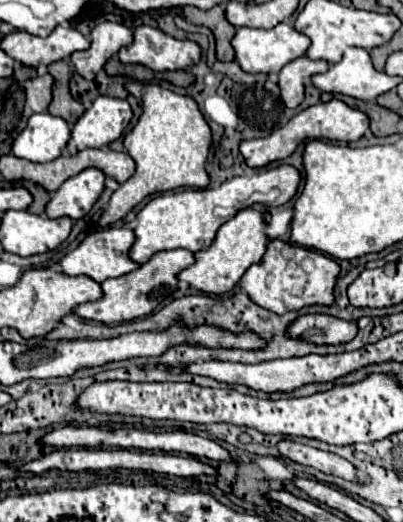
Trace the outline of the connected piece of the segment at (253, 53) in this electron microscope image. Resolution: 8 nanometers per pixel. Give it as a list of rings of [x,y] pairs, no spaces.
[[[278,23],[274,29],[252,29],[240,27],[232,39],[232,47],[236,51],[236,63],[246,69],[246,73],[278,73],[286,63],[306,55],[310,47],[310,39],[304,33],[298,33],[294,27],[286,23]]]

